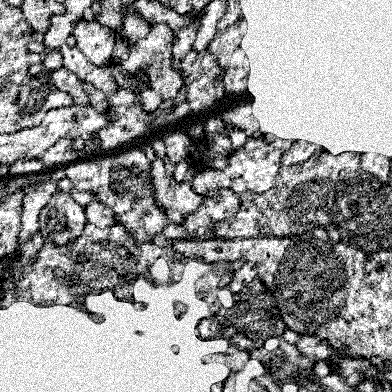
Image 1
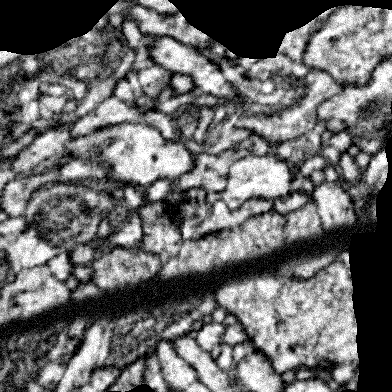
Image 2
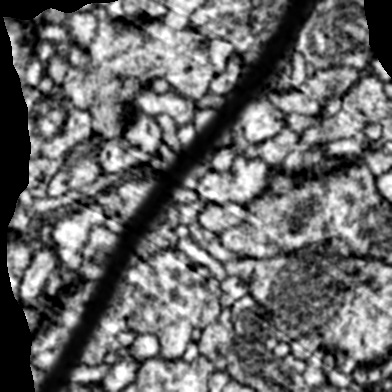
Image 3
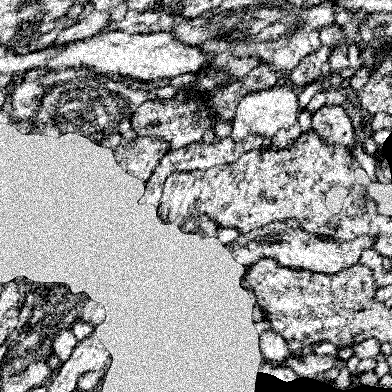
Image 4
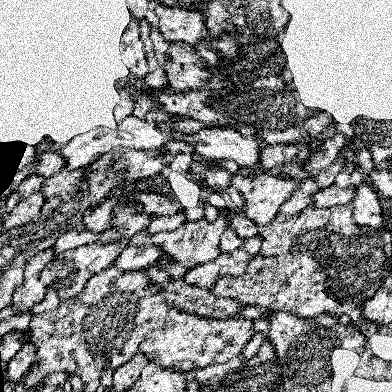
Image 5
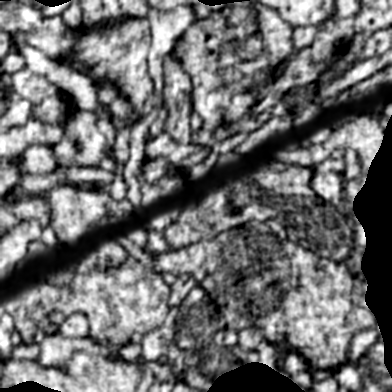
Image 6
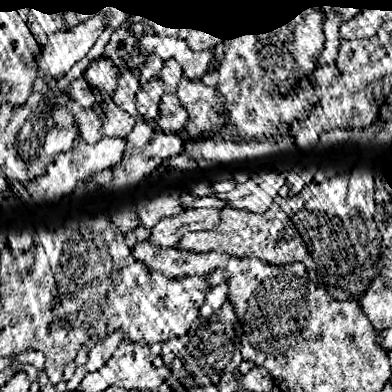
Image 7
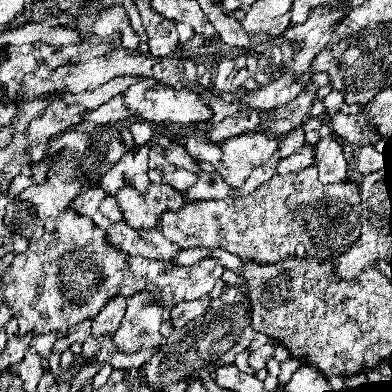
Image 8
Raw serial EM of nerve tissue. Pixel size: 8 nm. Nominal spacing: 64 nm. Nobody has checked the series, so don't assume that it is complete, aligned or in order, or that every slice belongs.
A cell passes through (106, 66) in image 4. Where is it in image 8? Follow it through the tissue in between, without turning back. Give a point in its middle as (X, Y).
(155, 103)

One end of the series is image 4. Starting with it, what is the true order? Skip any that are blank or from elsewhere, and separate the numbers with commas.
4, 2, 8, 5, 7, 1, 6, 3

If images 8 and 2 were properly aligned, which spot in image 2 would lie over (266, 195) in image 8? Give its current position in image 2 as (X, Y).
(263, 229)

